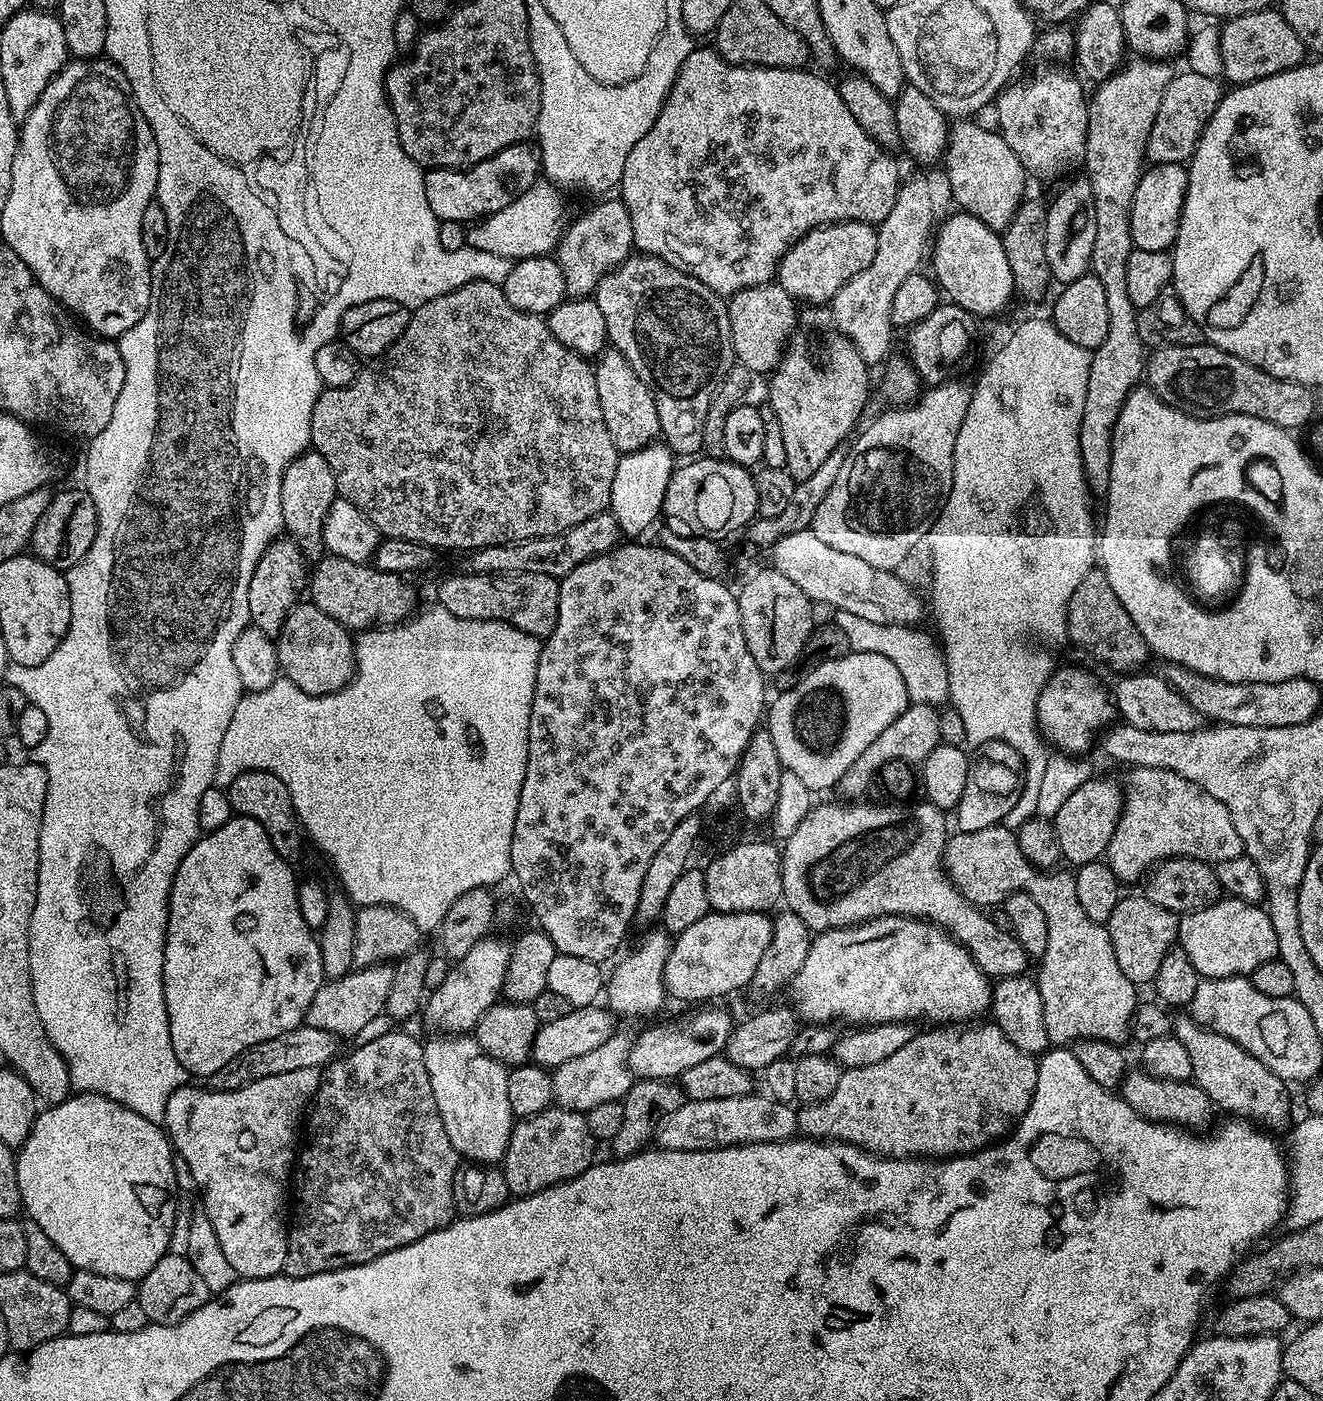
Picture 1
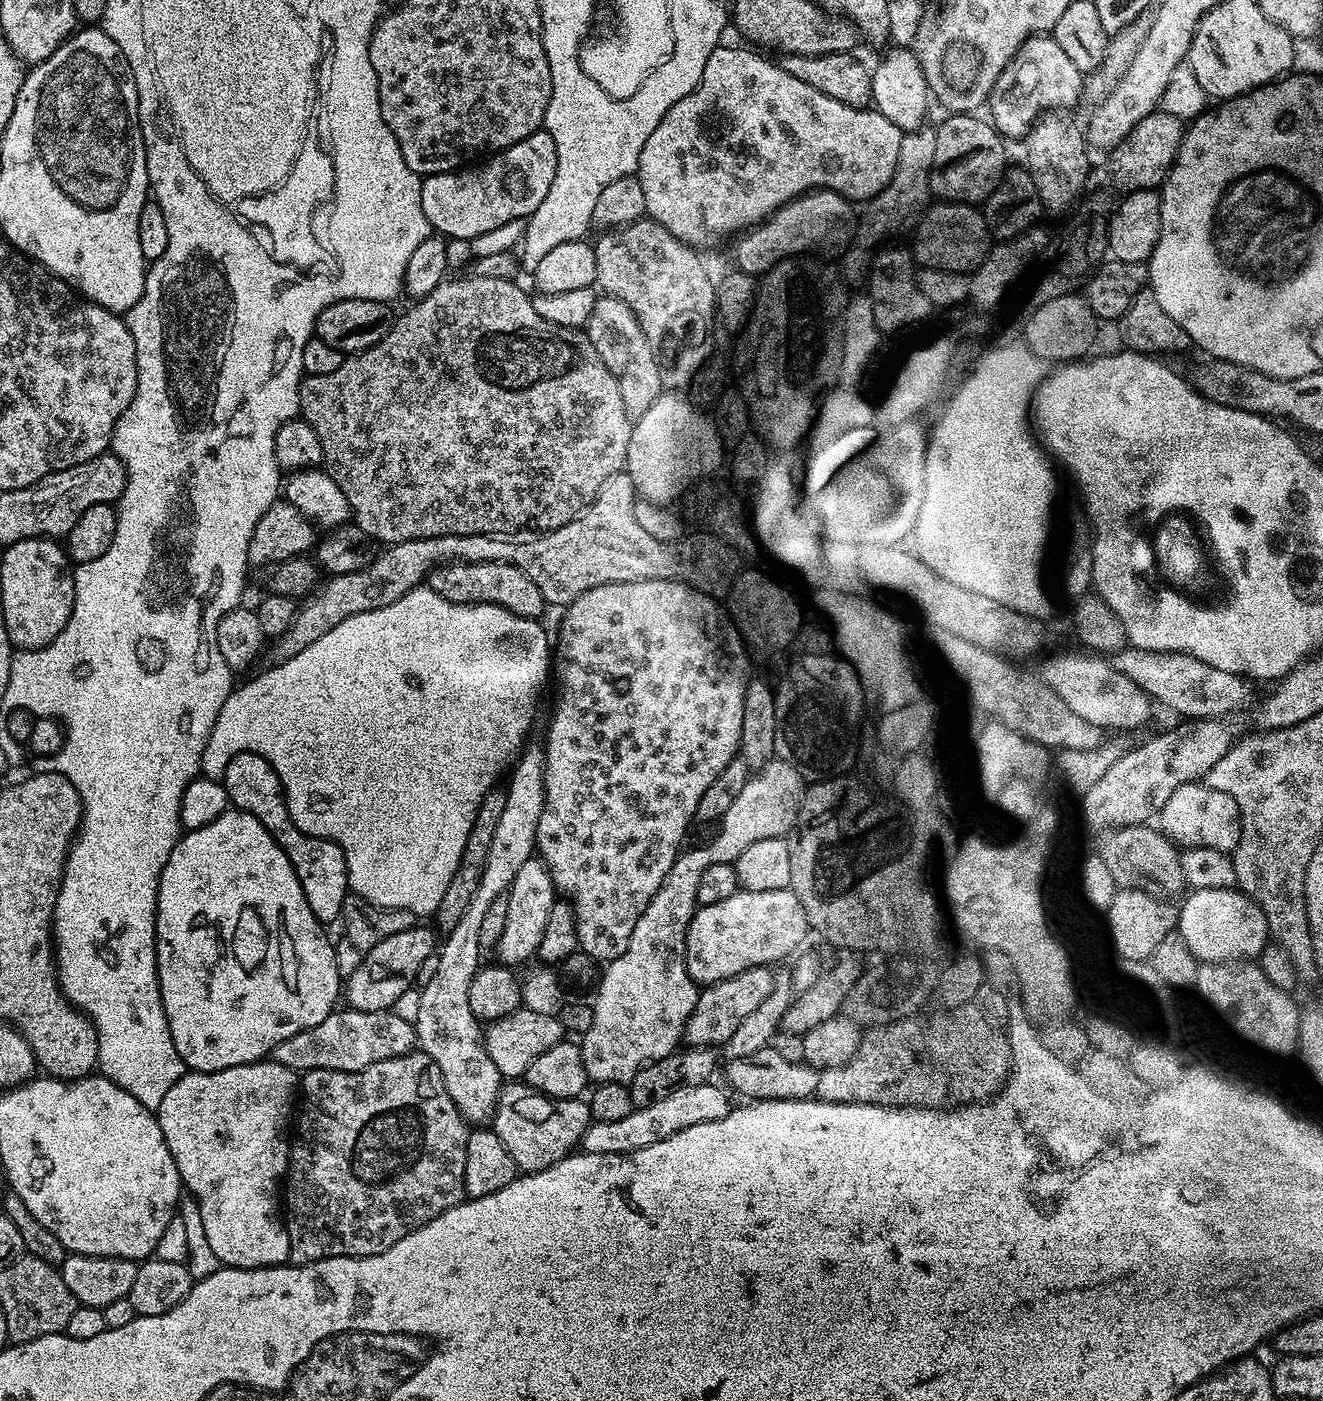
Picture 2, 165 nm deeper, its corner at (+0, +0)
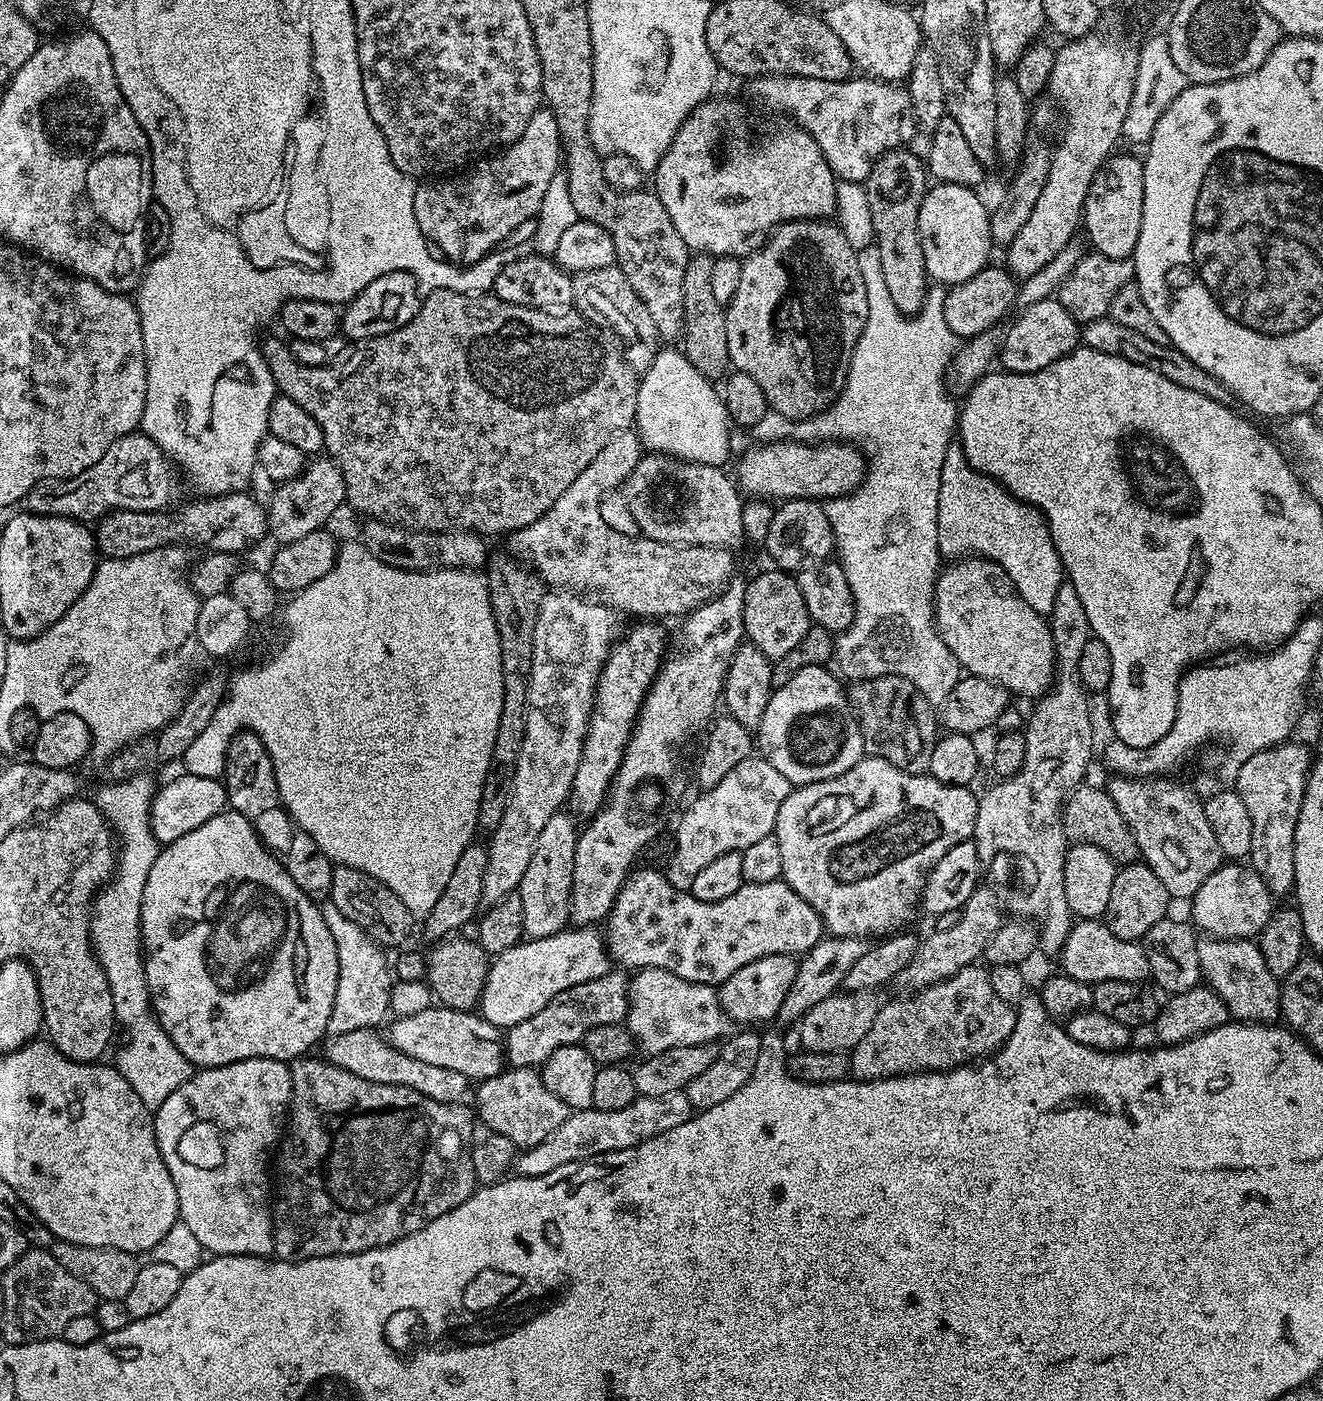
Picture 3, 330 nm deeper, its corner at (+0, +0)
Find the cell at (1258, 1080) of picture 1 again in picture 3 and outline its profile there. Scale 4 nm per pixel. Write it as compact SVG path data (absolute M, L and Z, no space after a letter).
M1077 919L1073 923L1066 942L1060 947L1058 959L1060 959L1058 968L1061 973L1089 985L1098 982L1138 982L1142 984L1152 975L1150 958L1146 958L1143 943L1118 938L1118 934L1111 932L1103 919Z

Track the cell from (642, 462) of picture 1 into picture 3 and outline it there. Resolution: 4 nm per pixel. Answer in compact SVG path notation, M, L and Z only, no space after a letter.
M675 347L659 349L654 362L641 375L635 423L640 441L649 451L656 454L693 461L695 464L723 467L730 456L730 417L723 395L718 388L713 387L715 385L711 379L704 377L690 364L681 349L672 348Z

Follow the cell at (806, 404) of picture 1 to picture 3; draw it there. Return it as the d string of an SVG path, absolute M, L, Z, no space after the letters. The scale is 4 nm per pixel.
M825 218L822 220L791 220L790 222L786 222L785 224L780 225L779 228L776 229L775 232L769 235L768 241L765 242L756 251L753 256L747 257L742 263L741 266L741 278L739 279L738 288L734 290L732 294L732 300L729 301L726 307L726 341L729 346L729 365L739 375L748 376L751 378L753 382L757 384L758 387L762 390L762 394L766 398L766 402L768 403L769 409L773 412L777 412L778 414L782 414L786 418L790 418L791 420L801 420L802 418L806 418L807 416L812 416L815 412L821 412L822 409L830 407L833 402L836 401L836 395L838 395L842 389L844 388L844 383L846 382L846 378L848 377L848 371L850 370L850 362L852 361L852 355L854 354L854 346L858 342L858 338L862 334L862 330L866 326L866 314L868 313L868 303L866 302L866 282L862 282L862 270L858 266L858 252L850 246L850 243L846 242L846 235L843 234L843 230L840 228L839 224L833 222L831 219Z

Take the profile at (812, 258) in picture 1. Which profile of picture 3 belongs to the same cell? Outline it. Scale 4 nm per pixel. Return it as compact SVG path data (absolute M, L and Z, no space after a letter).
M709 98L682 122L666 154L654 169L656 197L666 206L674 230L693 253L707 253L713 258L747 258L768 241L769 235L791 220L822 220L836 211L838 178L830 170L818 142L808 132L787 126L769 140L755 140L748 129L748 116L736 100Z

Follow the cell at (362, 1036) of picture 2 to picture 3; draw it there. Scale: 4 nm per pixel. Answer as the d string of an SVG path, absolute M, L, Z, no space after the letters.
M363 1028L362 1030L350 1030L350 1034L332 1036L323 1045L323 1048L325 1047L324 1052L322 1052L323 1059L342 1070L350 1070L350 1074L358 1074L358 1078L362 1078L366 1082L378 1082L386 1086L406 1086L410 1090L418 1090L418 1094L434 1098L434 1102L458 1104L465 1099L464 1095L467 1094L468 1088L470 1092L470 1082L465 1076L458 1074L458 1070L446 1070L442 1066L430 1066L430 1062L418 1062L418 1058L410 1058L410 1054L402 1054L402 1050L398 1050L388 1043L387 1039L381 1033L379 1036L378 1033L379 1031Z

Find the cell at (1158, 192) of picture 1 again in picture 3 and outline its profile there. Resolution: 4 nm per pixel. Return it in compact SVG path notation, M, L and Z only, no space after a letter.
M1113 154L1096 172L1094 182L1090 182L1088 197L1084 203L1082 217L1083 231L1088 231L1088 240L1093 244L1095 251L1106 258L1126 260L1136 255L1138 234L1142 230L1142 202L1144 201L1144 162L1138 155L1119 156Z

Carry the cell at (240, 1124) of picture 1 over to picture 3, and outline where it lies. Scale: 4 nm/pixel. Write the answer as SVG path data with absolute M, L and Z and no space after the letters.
M250 1058L239 1060L226 1066L217 1068L201 1068L193 1071L192 1077L162 1106L155 1109L154 1123L156 1126L156 1141L158 1150L166 1162L166 1170L170 1170L170 1178L174 1178L174 1190L178 1190L178 1206L180 1207L180 1220L190 1226L191 1233L198 1238L203 1251L218 1256L263 1256L265 1258L273 1255L272 1251L272 1206L270 1199L270 1161L274 1156L274 1149L282 1139L282 1133L286 1128L288 1110L292 1103L292 1069L285 1061L271 1060L270 1058Z

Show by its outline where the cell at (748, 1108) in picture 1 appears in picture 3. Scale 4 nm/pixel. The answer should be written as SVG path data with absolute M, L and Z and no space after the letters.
M687 1091L662 1094L662 1098L637 1095L636 1100L622 1110L581 1108L569 1114L566 1122L562 1122L562 1126L558 1126L558 1130L553 1130L547 1138L542 1138L538 1146L523 1149L517 1155L514 1172L518 1176L541 1176L570 1162L582 1162L593 1156L605 1156L608 1152L630 1150L630 1146L638 1146L658 1134L666 1134L666 1130L674 1130L674 1126L682 1126L682 1122L689 1120L693 1114Z

